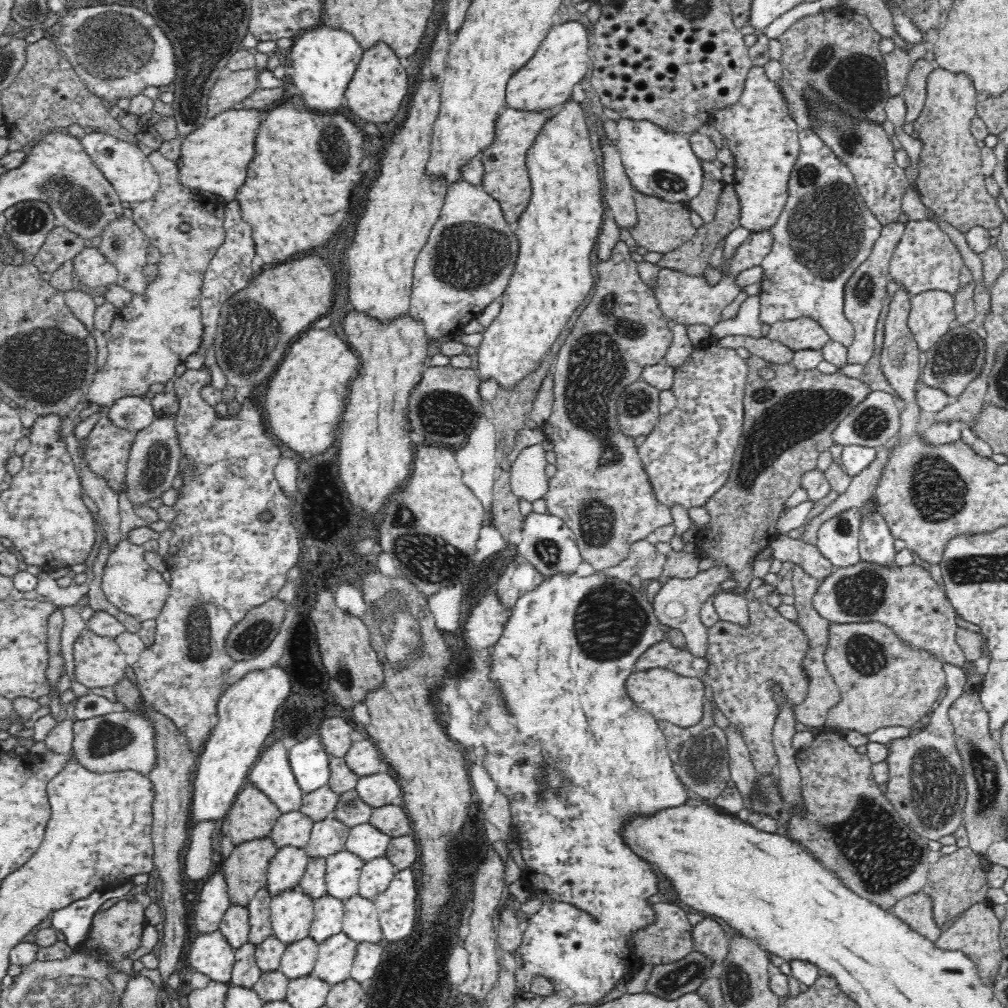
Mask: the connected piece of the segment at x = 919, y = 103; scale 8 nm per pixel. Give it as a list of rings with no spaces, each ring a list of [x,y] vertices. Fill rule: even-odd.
[[[924,58],[916,60],[911,65],[910,74],[908,74],[906,86],[902,93],[907,107],[907,122],[913,123],[920,116],[927,96],[926,84],[928,75],[937,68],[938,66],[934,60],[924,60]]]

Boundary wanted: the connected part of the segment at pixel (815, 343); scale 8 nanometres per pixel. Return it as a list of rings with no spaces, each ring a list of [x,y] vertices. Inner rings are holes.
[[[796,318],[771,324],[766,338],[782,343],[792,351],[821,351],[830,342],[827,332],[812,318]]]

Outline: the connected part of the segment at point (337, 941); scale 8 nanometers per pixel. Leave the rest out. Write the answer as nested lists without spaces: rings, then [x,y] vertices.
[[[342,932],[334,934],[319,945],[318,958],[309,976],[330,986],[341,984],[351,978],[356,953],[356,942]]]

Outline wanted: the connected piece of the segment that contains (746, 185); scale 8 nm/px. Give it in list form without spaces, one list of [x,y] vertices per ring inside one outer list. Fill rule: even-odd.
[[[753,66],[745,83],[745,90],[740,101],[730,109],[714,115],[712,124],[727,142],[734,158],[733,187],[740,197],[742,206],[740,222],[751,234],[770,231],[778,223],[788,200],[788,182],[796,160],[801,152],[799,144],[800,128],[791,114],[785,92],[777,82],[768,79],[764,66]]]

